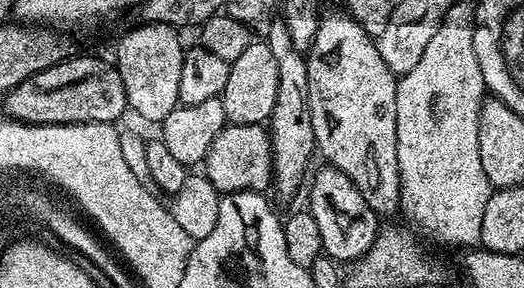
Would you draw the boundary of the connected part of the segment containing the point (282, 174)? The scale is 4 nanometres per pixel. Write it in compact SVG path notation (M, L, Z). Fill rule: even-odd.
M283 20L269 22L266 33L270 52L274 52L274 60L278 60L278 100L274 100L270 119L270 137L274 147L272 186L282 197L288 198L300 185L305 185L308 161L316 150L314 120L310 120L308 99L308 59L290 40L290 32Z

